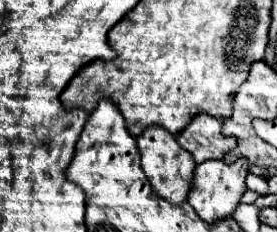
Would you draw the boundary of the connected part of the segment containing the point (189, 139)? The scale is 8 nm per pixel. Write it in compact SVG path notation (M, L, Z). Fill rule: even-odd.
M197 113L191 117L189 125L175 139L193 155L195 163L203 163L205 159L221 159L237 145L233 137L225 137L221 133L221 121L207 113Z

